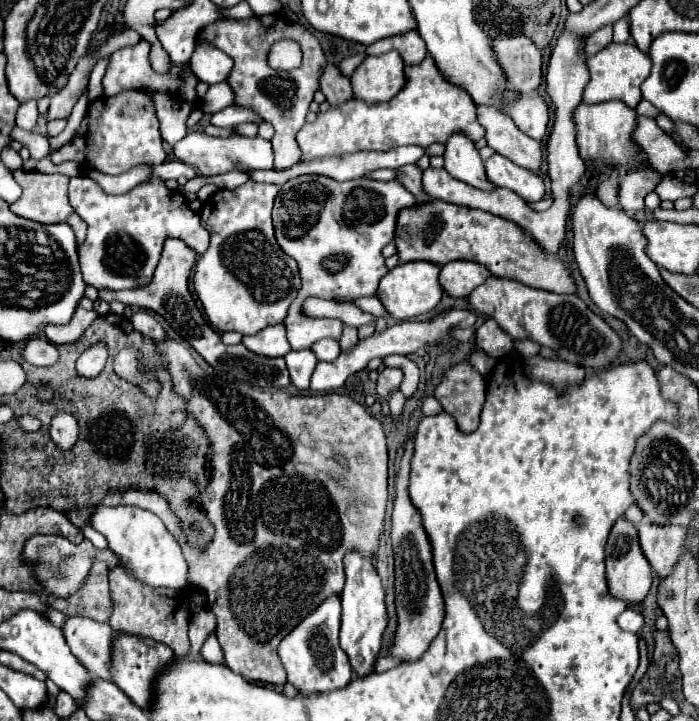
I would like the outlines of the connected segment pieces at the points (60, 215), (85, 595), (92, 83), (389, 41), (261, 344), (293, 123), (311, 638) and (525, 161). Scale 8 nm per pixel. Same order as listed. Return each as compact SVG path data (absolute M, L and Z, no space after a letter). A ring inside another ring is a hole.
M16 170L14 180L22 186L22 196L10 206L10 210L16 216L34 220L34 222L66 222L72 226L78 244L82 244L86 236L86 222L74 212L74 208L68 202L68 176L64 174L40 174L40 172L26 172L26 170Z
M96 562L84 588L66 600L52 600L52 606L66 616L82 616L96 622L108 622L114 602L110 594L107 564L104 566L104 562Z
M100 58L98 60L98 64L94 64L94 68L92 68L92 72L90 72L90 80L88 80L88 100L92 102L92 100L98 100L98 98L102 98L102 76L104 76L104 72L106 72L106 66L108 66L108 60L110 58Z
M408 30L404 34L398 36L390 36L390 38L382 38L370 46L366 46L366 54L368 56L378 56L384 54L388 50L400 50L402 60L410 66L410 64L418 64L428 52L426 46L422 44L422 38L418 36L416 30Z
M274 324L274 326L264 328L258 334L244 336L242 344L246 348L250 348L252 352L256 352L260 356L270 356L270 358L286 356L286 352L290 352L290 344L286 340L284 324Z
M254 16L248 20L220 20L206 26L206 36L218 44L222 52L226 52L234 60L234 72L230 74L230 88L234 92L234 104L242 108L252 108L266 122L274 126L272 150L274 150L274 170L286 170L300 162L300 148L296 142L298 130L306 122L308 106L318 90L318 72L322 72L324 52L318 40L304 28L300 22L286 22L284 16ZM280 40L294 40L302 48L302 64L296 70L282 72L274 70L268 64L268 52Z
M332 596L304 618L278 646L278 654L288 672L288 682L300 696L332 692L344 688L352 680L352 668L338 644L340 632L340 598Z
M500 106L480 108L478 120L486 128L486 142L498 154L510 158L514 164L538 172L542 166L542 142L526 136L516 124L502 112Z

